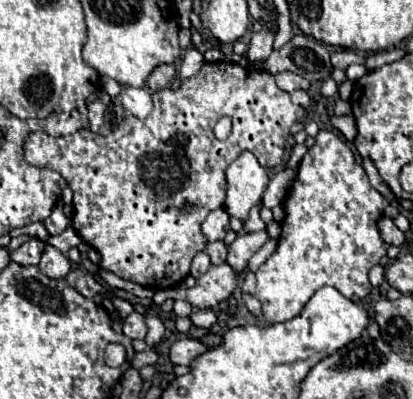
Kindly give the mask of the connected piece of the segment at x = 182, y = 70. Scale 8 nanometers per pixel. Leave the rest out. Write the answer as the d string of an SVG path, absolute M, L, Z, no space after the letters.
M189 47L189 49L185 51L185 55L183 55L183 61L181 61L181 67L179 67L179 77L181 77L181 79L193 77L193 75L201 69L203 63L205 63L203 55L201 55L195 47Z

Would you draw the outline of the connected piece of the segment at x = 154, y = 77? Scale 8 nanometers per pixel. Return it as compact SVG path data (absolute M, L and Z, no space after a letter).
M159 65L147 79L147 87L151 91L159 91L159 89L165 89L169 87L171 79L175 75L175 67L173 65Z

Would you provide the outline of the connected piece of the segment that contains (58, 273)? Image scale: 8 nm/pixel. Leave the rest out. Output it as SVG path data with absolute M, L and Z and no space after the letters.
M47 245L43 251L39 269L51 279L63 279L71 271L71 263L59 249L55 249L53 245Z

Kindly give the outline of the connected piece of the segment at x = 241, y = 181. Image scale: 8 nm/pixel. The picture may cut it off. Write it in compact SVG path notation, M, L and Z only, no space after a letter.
M241 153L227 169L227 199L223 209L245 223L249 219L249 211L261 203L267 185L267 169L259 165L253 153Z

